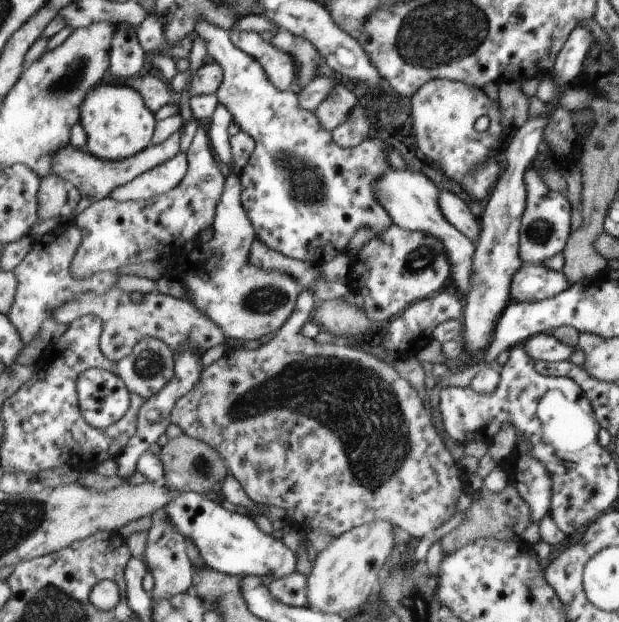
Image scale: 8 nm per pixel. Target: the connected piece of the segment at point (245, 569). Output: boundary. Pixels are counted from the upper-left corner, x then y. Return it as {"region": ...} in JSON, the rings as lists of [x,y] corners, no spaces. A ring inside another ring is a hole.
{"region":[[[189,491],[174,498],[165,509],[176,529],[193,542],[205,564],[216,571],[242,577],[253,575],[260,579],[264,576],[282,579],[296,573],[296,551],[282,539],[262,532],[251,514],[230,512],[224,507],[205,495]]]}

